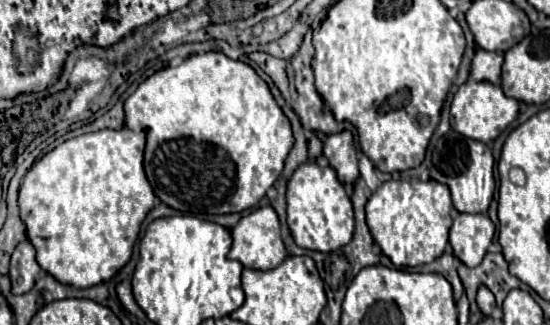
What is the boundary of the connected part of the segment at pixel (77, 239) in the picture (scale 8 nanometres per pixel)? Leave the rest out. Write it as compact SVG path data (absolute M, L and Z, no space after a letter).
M128 127L100 129L78 135L60 143L32 165L20 185L20 217L26 225L28 239L36 249L40 267L64 285L92 287L108 281L120 271L130 255L140 233L140 223L154 205L154 191L144 173L144 143L146 133Z

